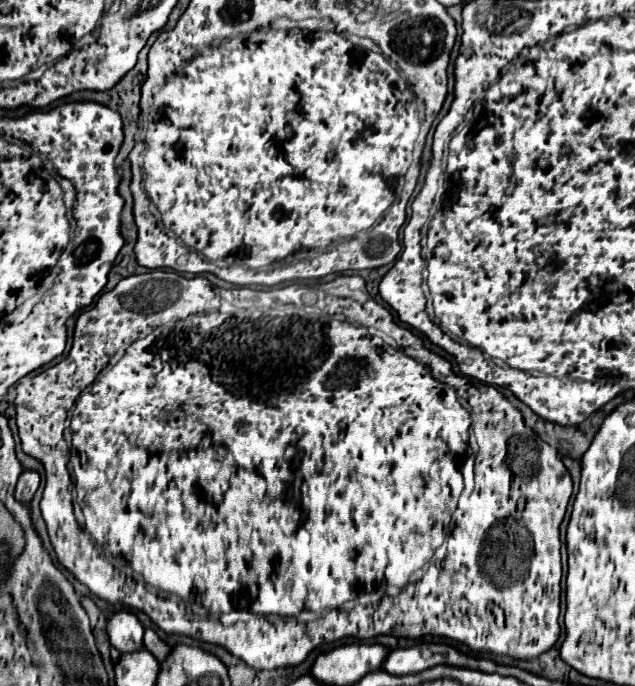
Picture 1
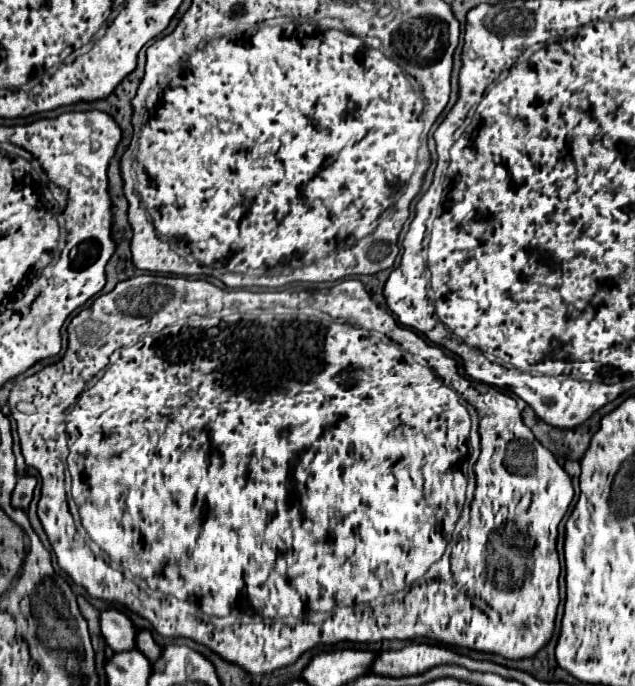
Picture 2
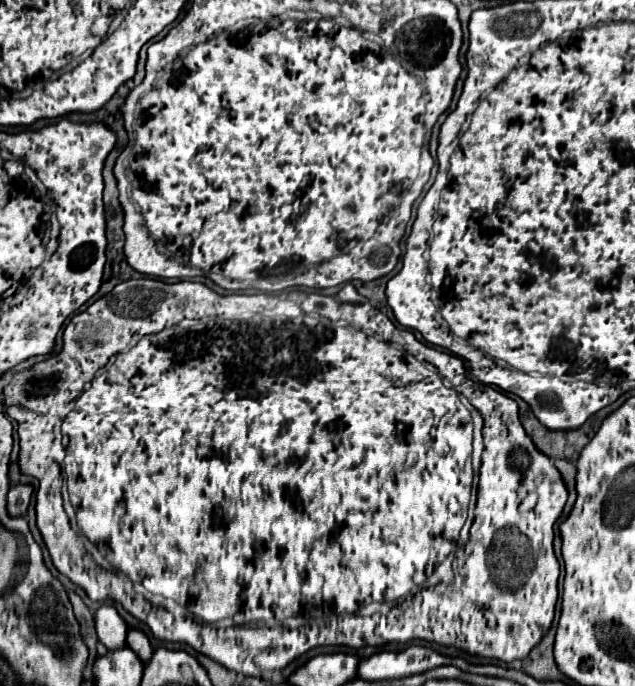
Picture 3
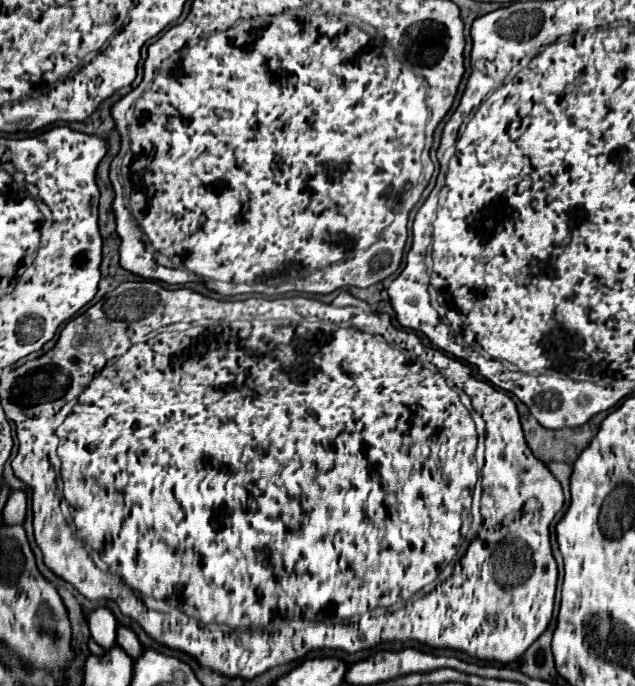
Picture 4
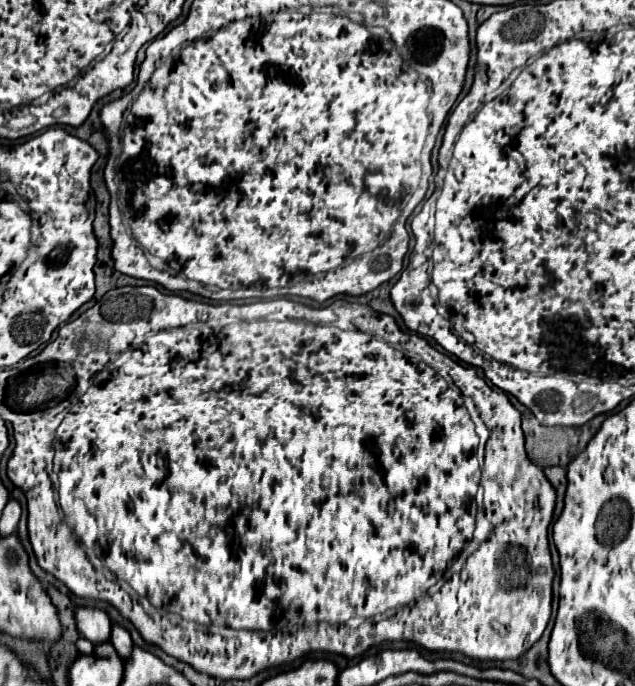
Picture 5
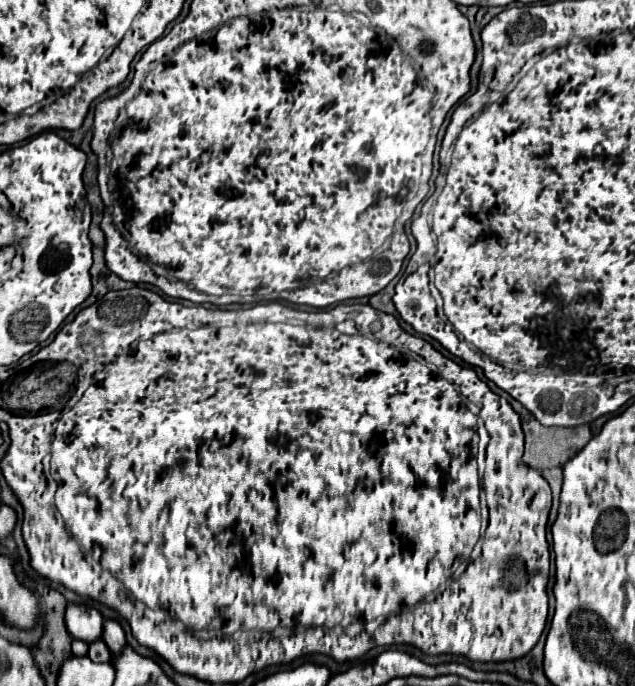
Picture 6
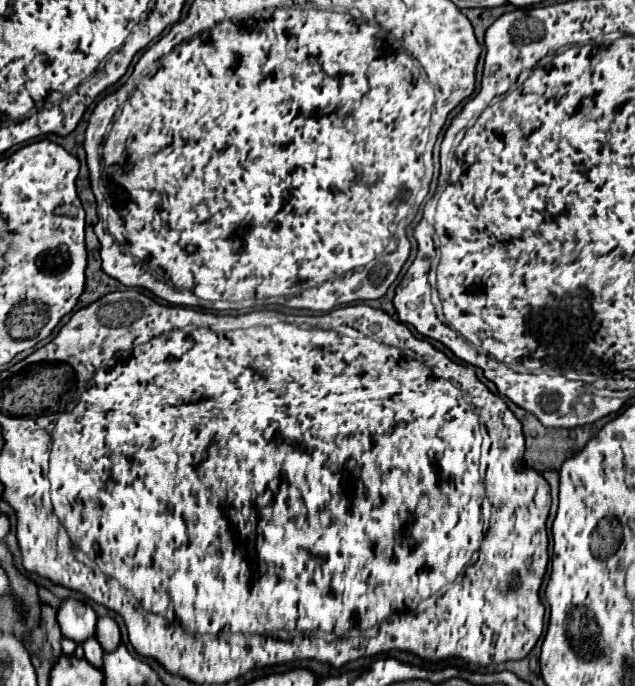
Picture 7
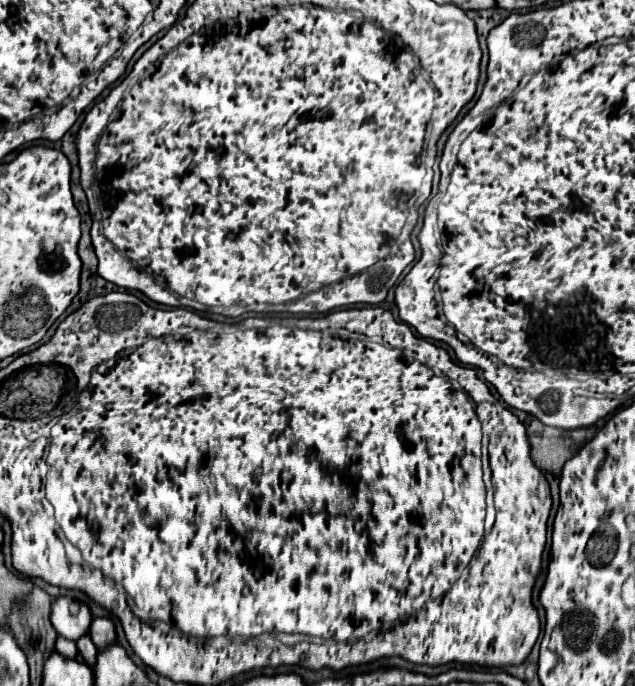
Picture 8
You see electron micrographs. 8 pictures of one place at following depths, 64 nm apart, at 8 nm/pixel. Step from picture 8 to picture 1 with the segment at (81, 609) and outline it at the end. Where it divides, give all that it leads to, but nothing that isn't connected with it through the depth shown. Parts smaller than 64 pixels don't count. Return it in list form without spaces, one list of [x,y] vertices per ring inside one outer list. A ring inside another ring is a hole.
[[[116,612],[108,618],[106,632],[118,652],[136,652],[142,648],[144,628],[132,612]]]

